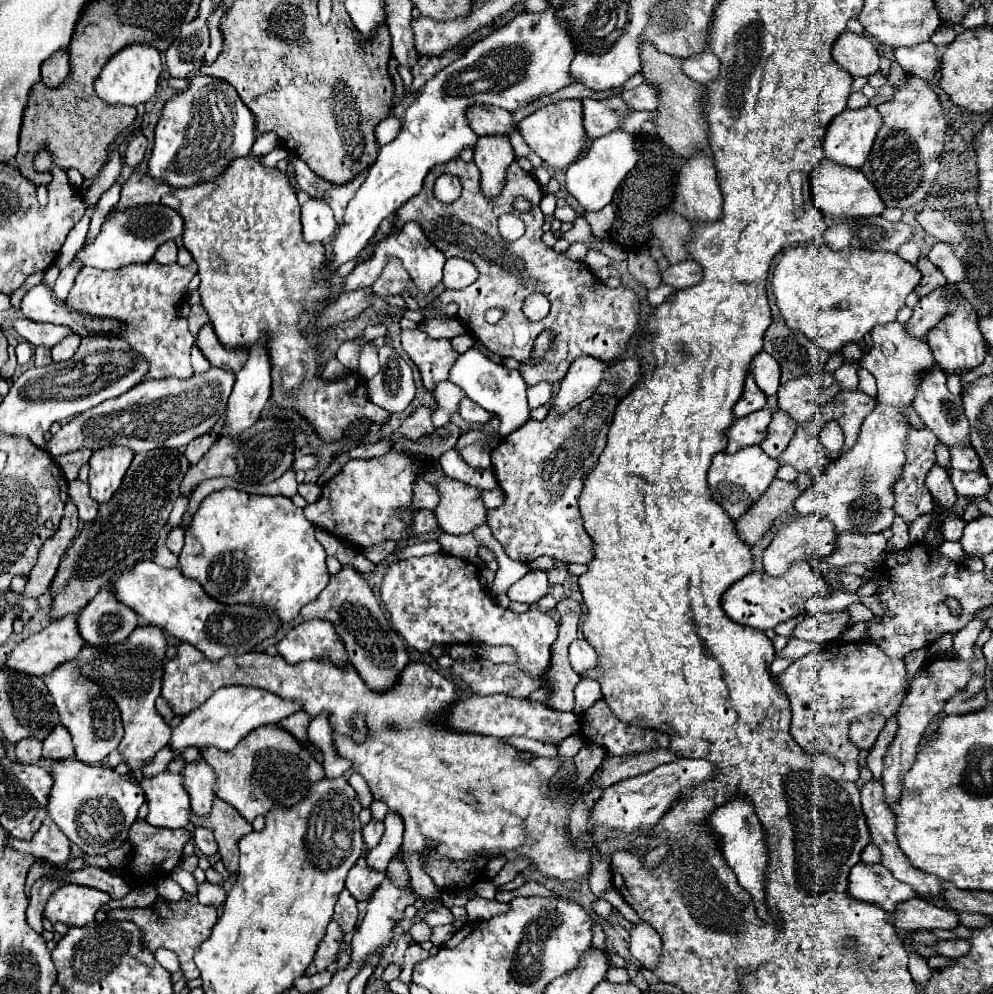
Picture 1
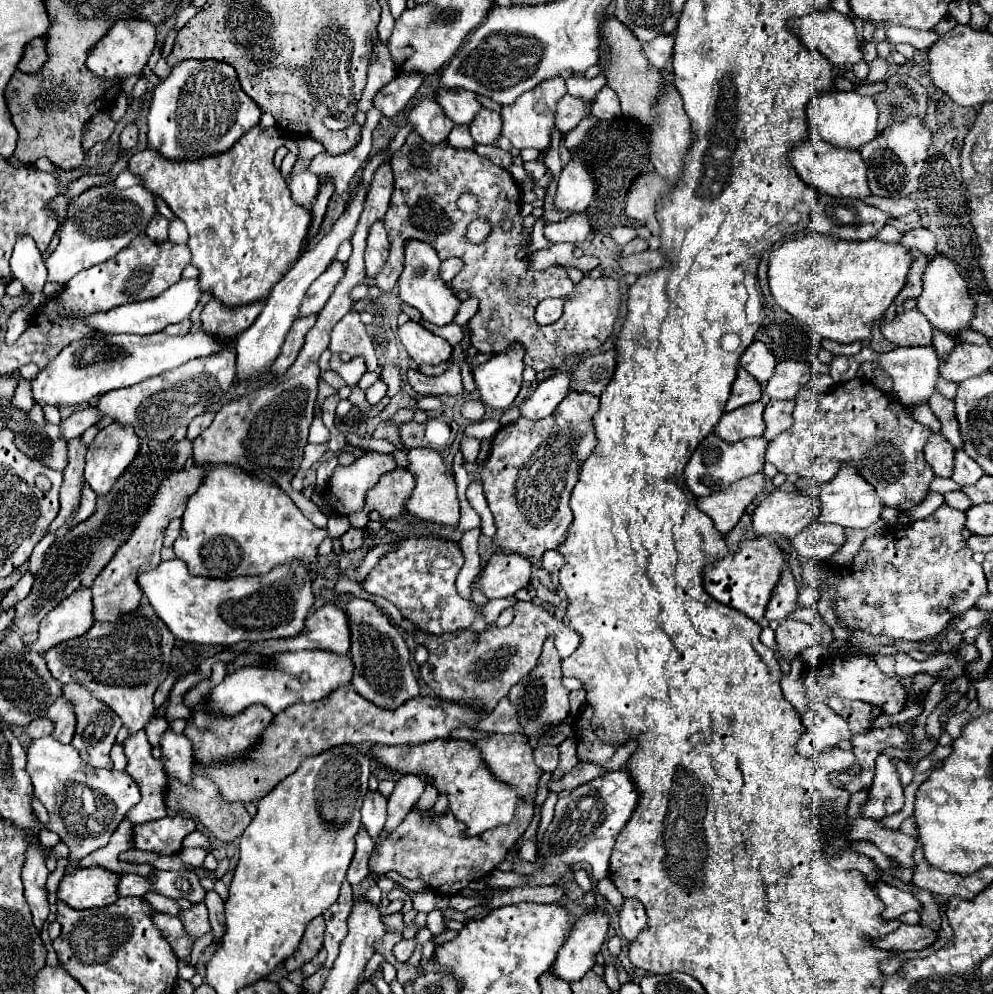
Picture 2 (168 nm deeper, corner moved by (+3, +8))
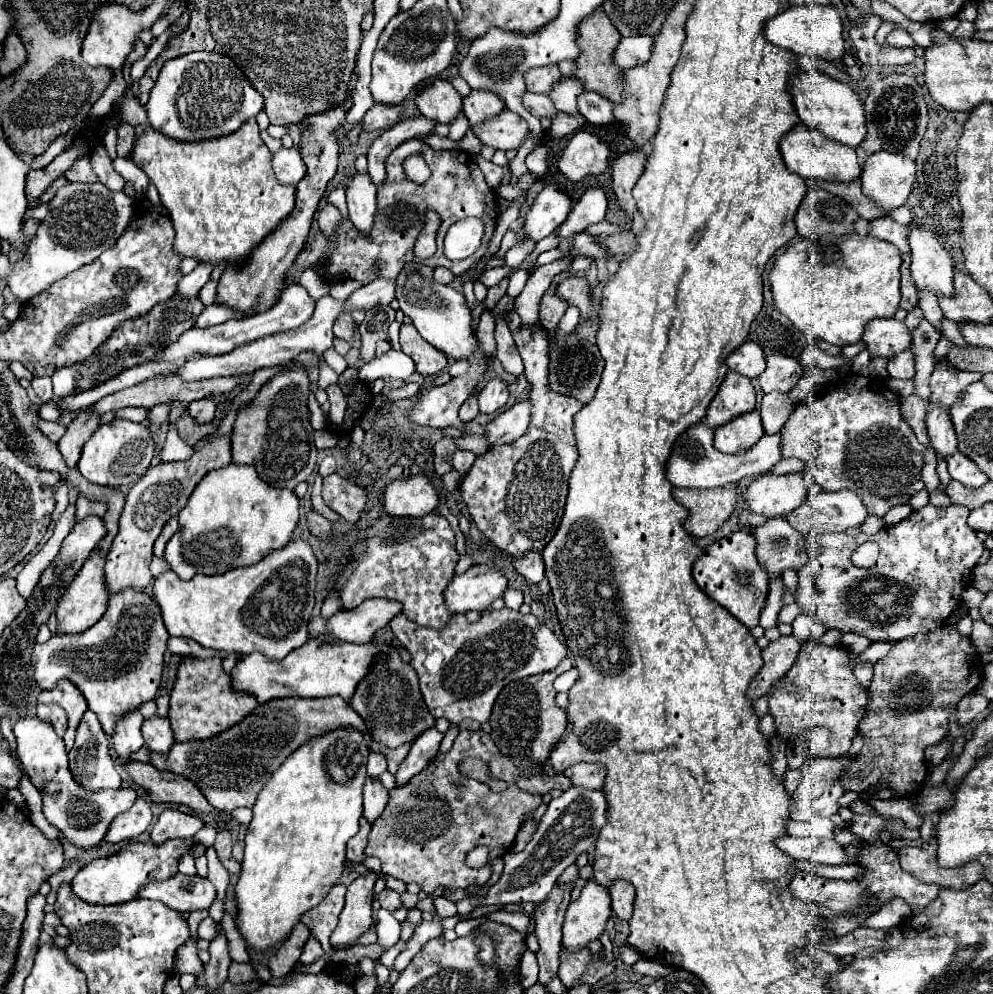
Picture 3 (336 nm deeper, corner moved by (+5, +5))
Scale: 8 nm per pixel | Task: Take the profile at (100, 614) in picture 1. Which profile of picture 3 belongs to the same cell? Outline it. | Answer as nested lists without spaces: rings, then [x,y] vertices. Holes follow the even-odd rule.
[[[229,435],[211,439],[205,447],[193,453],[193,457],[185,461],[175,463],[159,463],[155,467],[149,467],[147,473],[137,481],[137,485],[127,493],[125,507],[119,519],[119,533],[115,535],[115,541],[107,553],[107,565],[105,565],[105,579],[111,595],[121,593],[127,587],[133,589],[147,589],[153,581],[153,575],[149,571],[149,563],[153,559],[153,543],[157,535],[161,533],[161,527],[167,523],[171,515],[177,515],[201,477],[205,477],[211,469],[219,469],[231,463],[231,439]]]

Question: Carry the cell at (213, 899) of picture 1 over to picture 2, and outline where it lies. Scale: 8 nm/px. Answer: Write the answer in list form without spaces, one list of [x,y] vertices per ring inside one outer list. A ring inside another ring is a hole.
[[[209,890],[205,894],[205,906],[209,910],[209,922],[213,926],[213,934],[217,940],[221,940],[223,930],[225,930],[225,916],[223,916],[223,900],[215,890]]]

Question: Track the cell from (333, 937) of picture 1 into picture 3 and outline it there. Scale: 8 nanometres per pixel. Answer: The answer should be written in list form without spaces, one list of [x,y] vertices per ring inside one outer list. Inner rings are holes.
[[[303,923],[295,925],[295,929],[287,937],[287,941],[277,949],[275,955],[269,957],[271,977],[285,977],[293,969],[293,965],[299,961],[299,955],[303,951],[303,945],[309,935],[311,935],[311,931],[307,929],[307,925],[303,925]]]

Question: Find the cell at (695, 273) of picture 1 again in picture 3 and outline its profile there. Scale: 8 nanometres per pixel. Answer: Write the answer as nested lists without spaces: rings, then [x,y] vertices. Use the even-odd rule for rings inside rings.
[[[587,231],[577,233],[577,235],[573,237],[573,241],[575,241],[575,243],[573,243],[573,251],[575,251],[577,255],[585,255],[585,257],[591,257],[591,259],[597,259],[597,257],[611,257],[611,255],[603,253],[603,249],[599,247],[599,243],[595,243],[593,235],[587,233]]]

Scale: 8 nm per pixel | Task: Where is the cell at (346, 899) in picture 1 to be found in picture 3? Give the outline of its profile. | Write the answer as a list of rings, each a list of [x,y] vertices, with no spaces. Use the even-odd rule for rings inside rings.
[[[337,883],[331,889],[331,893],[327,895],[327,899],[323,899],[315,909],[309,909],[301,917],[301,923],[305,923],[311,929],[313,937],[317,937],[319,943],[323,945],[325,953],[333,951],[333,947],[329,943],[329,935],[337,927],[337,917],[339,917],[343,905],[345,905],[345,885]]]

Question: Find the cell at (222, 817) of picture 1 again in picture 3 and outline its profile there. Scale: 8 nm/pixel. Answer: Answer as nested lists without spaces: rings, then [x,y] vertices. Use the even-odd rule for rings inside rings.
[[[129,761],[125,771],[149,795],[153,803],[181,803],[191,807],[195,813],[215,815],[215,809],[207,803],[201,791],[189,779],[177,773],[159,771],[151,763],[141,761]]]

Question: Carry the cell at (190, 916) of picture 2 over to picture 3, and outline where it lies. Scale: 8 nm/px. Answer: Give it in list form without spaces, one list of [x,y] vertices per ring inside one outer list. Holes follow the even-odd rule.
[[[207,917],[207,919],[203,919],[201,923],[199,923],[199,939],[205,939],[205,941],[213,941],[215,937],[217,937],[217,923],[211,919],[211,917]]]

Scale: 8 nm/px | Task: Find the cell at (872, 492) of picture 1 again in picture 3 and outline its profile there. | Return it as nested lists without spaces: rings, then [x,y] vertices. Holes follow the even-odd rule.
[[[853,491],[837,493],[817,493],[807,499],[799,509],[787,515],[787,521],[793,529],[805,535],[823,535],[823,533],[843,533],[849,527],[859,527],[869,515],[867,507],[859,501]]]

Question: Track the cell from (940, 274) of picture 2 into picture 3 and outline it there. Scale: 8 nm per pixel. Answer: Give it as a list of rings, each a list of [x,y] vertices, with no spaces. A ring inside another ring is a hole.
[[[909,225],[907,241],[911,247],[911,277],[917,289],[929,289],[931,293],[941,291],[953,295],[953,261],[935,233],[927,227]]]

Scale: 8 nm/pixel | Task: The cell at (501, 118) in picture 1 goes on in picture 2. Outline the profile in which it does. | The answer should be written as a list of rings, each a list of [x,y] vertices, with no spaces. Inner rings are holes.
[[[441,90],[439,104],[445,110],[445,114],[455,124],[471,124],[473,118],[481,112],[481,102],[477,100],[475,92],[469,90]]]

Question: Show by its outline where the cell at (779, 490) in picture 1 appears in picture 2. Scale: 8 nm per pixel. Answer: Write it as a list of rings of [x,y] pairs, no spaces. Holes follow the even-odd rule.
[[[763,472],[753,474],[721,492],[715,492],[705,498],[697,498],[697,506],[711,516],[715,528],[721,534],[729,534],[745,514],[745,508],[753,502],[753,498],[765,492],[767,480],[769,478]]]

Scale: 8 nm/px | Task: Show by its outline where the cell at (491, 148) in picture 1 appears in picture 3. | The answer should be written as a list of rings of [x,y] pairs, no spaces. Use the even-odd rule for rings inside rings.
[[[473,89],[467,97],[463,97],[463,111],[471,125],[493,119],[503,109],[503,99],[487,89]]]

